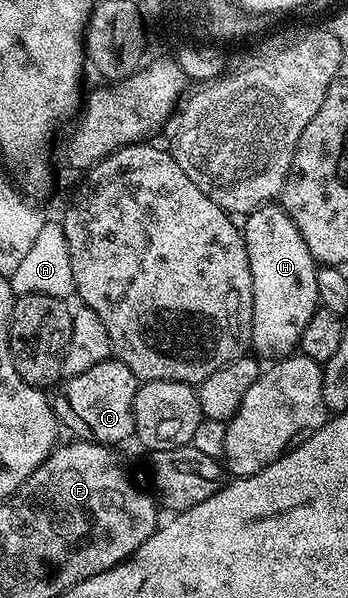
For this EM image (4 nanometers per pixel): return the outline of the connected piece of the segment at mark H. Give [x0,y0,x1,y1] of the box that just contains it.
[241,205,321,357]

